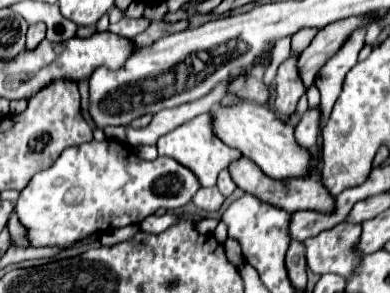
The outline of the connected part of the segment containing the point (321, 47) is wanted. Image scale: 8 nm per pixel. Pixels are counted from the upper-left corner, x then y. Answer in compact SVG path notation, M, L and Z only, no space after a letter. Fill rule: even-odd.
M359 16L333 22L315 36L315 40L307 50L301 52L301 56L297 58L297 70L299 70L299 76L303 78L305 90L311 88L321 66L339 50L339 46L343 46L343 42L347 40L347 34L351 34L351 30L359 28L361 24L363 20L359 20Z

